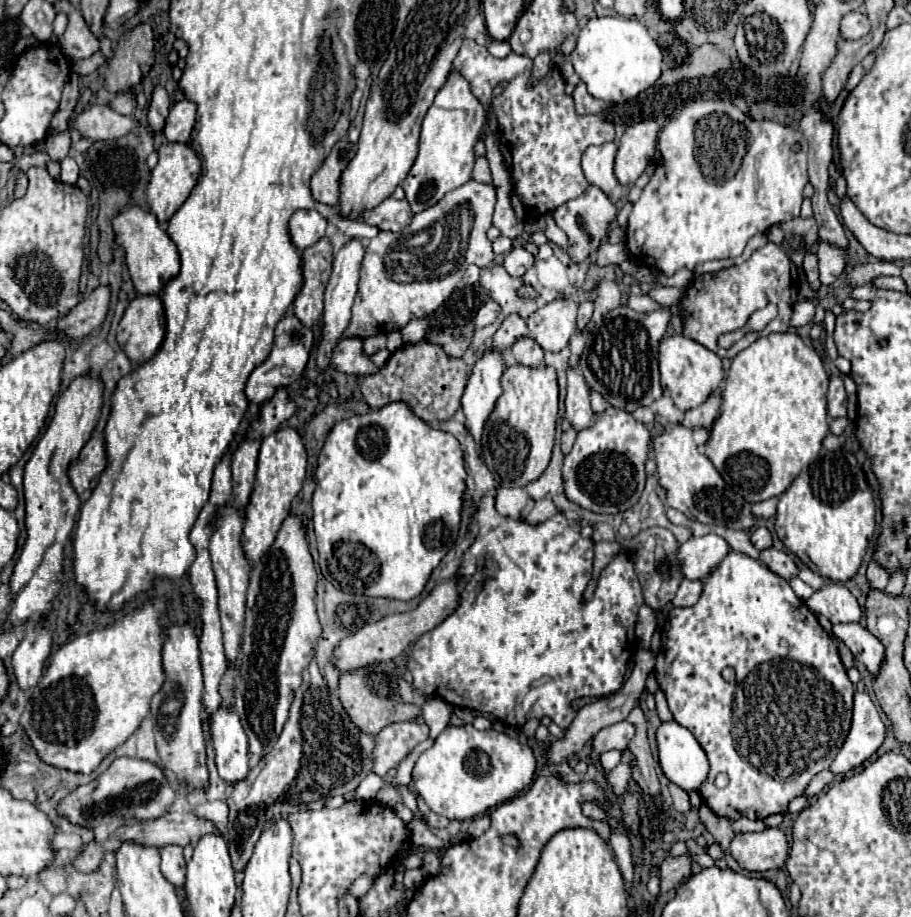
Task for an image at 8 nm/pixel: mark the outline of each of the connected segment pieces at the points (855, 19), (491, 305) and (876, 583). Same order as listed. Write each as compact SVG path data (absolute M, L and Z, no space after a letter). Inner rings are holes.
M850 12L842 18L840 34L846 40L858 40L870 32L870 20L862 12Z
M490 300L490 302L482 304L482 306L480 306L480 310L476 312L476 320L474 320L476 328L482 328L482 326L486 326L486 324L492 324L492 322L496 320L498 312L500 312L500 306L498 306L496 302L492 302L492 300Z
M870 560L866 576L868 576L868 582L870 582L870 586L874 586L874 588L880 588L880 590L884 590L884 588L886 588L886 584L888 584L888 578L890 578L888 570L886 570L884 566L880 566L876 560Z

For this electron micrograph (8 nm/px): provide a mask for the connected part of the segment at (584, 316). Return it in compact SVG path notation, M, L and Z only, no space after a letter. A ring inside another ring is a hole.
M582 300L580 302L580 308L578 308L578 328L582 330L588 320L592 318L592 310L594 310L594 302L592 300Z

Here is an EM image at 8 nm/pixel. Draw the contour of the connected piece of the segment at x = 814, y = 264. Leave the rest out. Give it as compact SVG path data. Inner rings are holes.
M806 254L804 258L804 272L806 272L806 280L810 284L810 288L816 292L820 288L820 280L818 280L818 260L814 258L814 254Z

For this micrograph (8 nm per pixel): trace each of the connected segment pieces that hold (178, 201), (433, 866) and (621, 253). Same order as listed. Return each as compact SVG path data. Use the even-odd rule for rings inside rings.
M166 144L158 148L158 164L150 172L150 180L146 184L146 200L150 210L156 214L160 226L166 226L166 222L172 218L172 214L186 202L192 188L196 186L196 180L200 176L200 162L198 154L190 150L188 144Z
M426 852L423 854L424 867L429 875L437 874L440 870L438 856L434 852Z
M603 241L588 259L591 263L599 267L605 267L610 264L620 265L628 258L629 252L623 243L612 245L608 241Z

